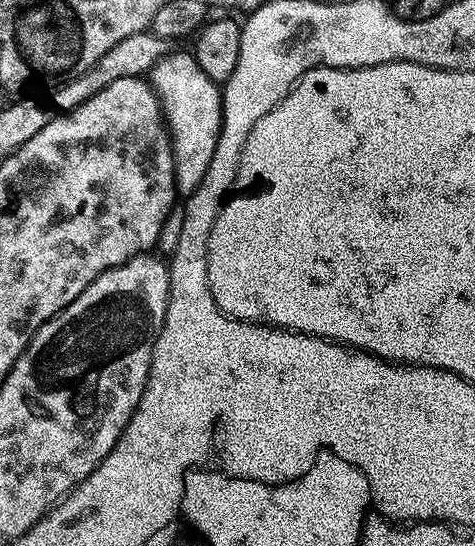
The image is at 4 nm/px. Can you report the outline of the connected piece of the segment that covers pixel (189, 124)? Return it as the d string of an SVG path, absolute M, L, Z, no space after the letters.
M168 52L151 68L149 84L163 106L165 124L171 135L171 150L175 156L175 187L186 195L201 183L209 171L209 159L217 147L223 129L223 94L220 86L195 62L190 52Z

